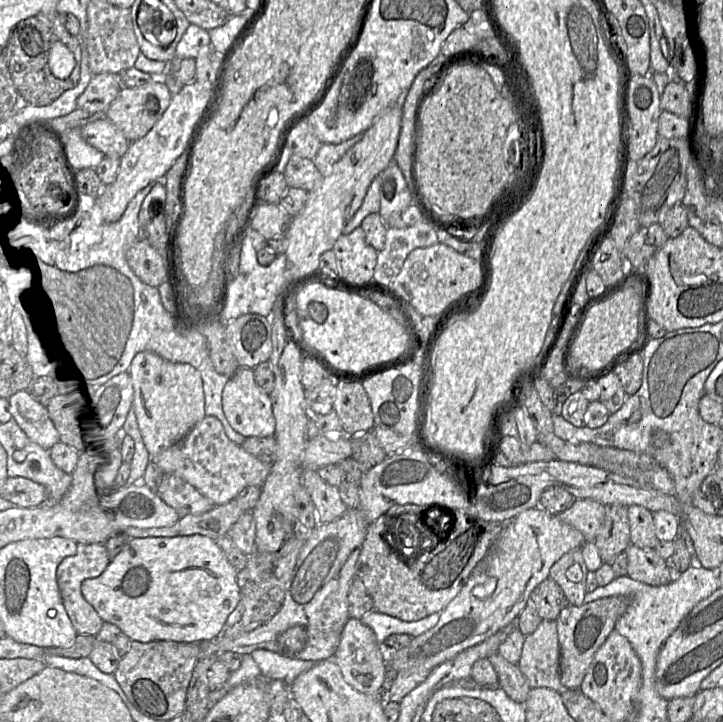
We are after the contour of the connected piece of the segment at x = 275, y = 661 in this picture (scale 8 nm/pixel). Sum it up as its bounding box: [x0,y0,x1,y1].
[250,649,317,684]

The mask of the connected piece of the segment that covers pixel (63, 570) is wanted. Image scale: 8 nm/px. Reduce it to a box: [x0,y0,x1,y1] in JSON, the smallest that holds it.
[56,543,110,636]

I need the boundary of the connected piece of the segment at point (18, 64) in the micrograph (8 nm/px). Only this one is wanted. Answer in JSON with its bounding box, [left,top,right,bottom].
[4,9,81,106]

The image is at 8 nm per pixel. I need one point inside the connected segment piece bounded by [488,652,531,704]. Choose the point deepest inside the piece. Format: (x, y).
(510, 678)

